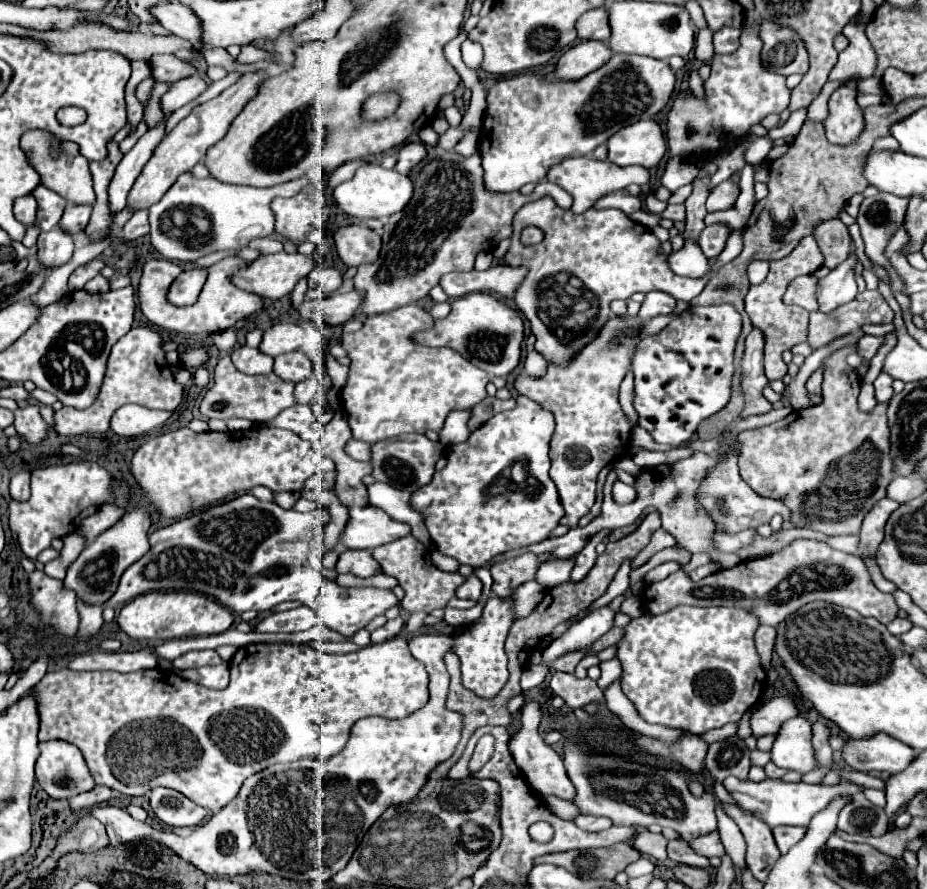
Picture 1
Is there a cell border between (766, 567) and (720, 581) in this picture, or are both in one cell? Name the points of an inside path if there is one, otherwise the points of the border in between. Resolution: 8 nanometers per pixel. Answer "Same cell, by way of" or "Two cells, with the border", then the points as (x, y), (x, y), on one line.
Same cell, by way of (743, 575)

